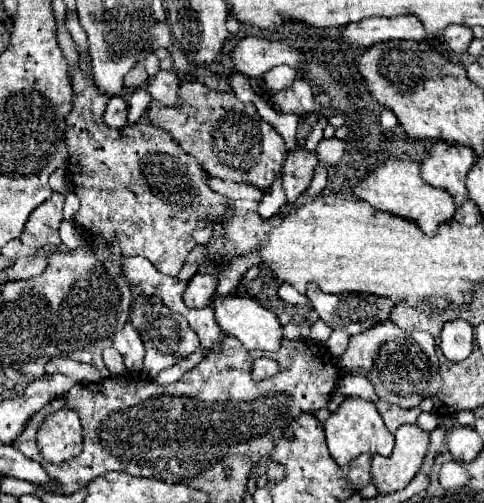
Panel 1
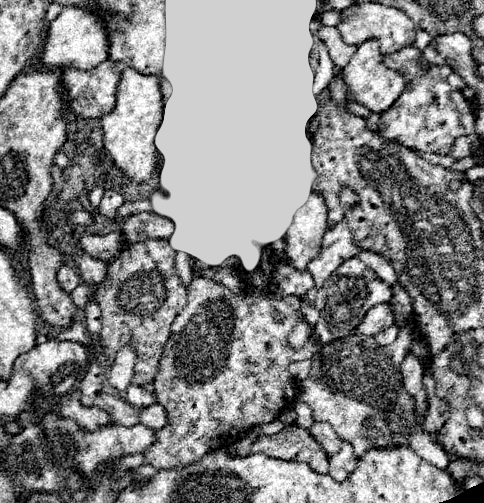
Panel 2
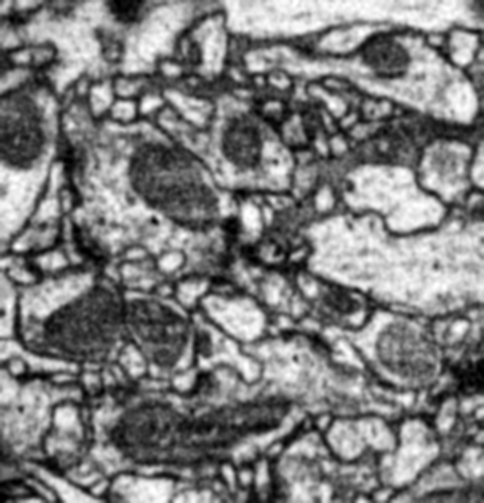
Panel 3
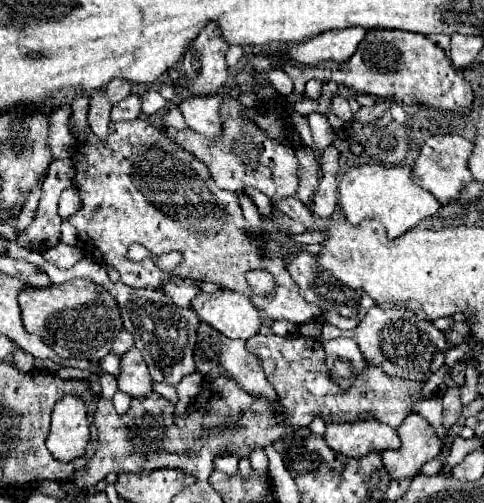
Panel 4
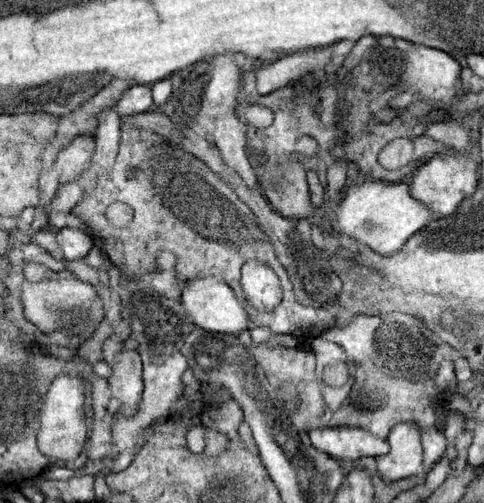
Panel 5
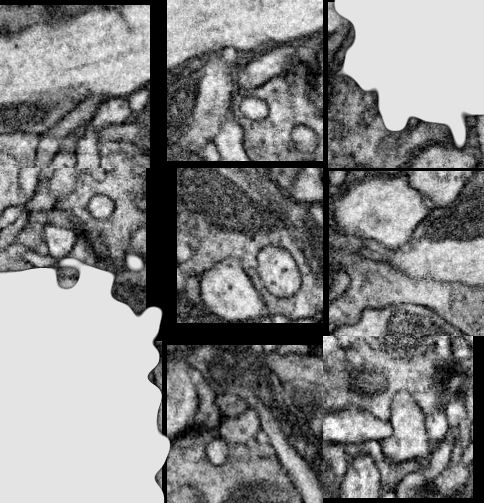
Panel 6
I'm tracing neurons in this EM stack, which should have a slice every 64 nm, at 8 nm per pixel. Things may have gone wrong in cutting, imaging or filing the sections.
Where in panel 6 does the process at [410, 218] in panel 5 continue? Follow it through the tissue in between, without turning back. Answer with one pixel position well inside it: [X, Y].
[387, 210]

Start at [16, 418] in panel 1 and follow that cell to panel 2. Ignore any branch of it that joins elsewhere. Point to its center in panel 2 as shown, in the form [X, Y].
[476, 416]

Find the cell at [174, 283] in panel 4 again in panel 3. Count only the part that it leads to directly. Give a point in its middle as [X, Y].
[187, 291]

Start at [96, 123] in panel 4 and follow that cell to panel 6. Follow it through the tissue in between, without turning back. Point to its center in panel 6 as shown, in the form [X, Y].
[67, 176]

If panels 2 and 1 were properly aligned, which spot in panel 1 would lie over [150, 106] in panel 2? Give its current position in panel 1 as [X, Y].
[411, 217]

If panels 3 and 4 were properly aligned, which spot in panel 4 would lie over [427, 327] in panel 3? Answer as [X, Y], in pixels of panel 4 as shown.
[427, 327]

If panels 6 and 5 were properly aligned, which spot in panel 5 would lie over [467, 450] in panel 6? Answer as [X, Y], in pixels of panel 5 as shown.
[462, 473]

